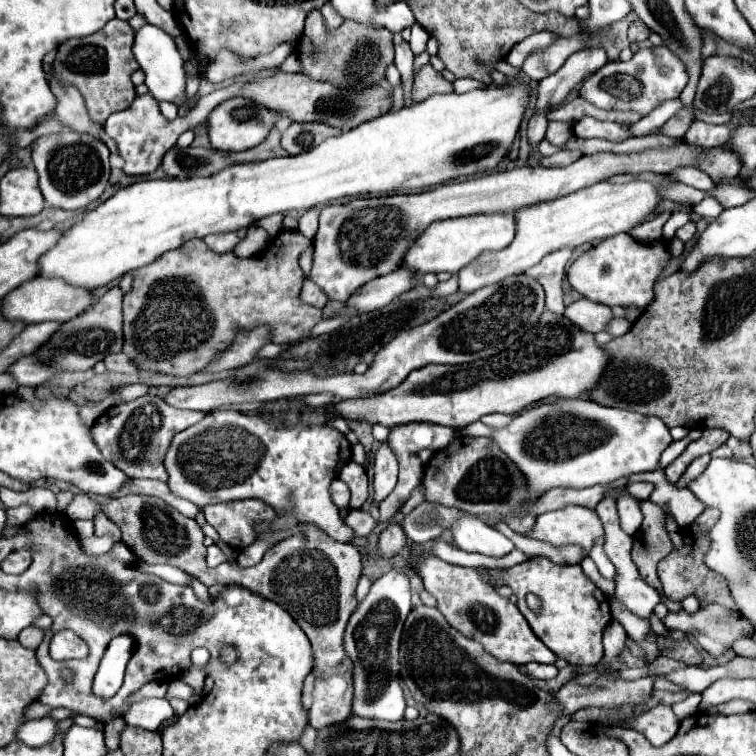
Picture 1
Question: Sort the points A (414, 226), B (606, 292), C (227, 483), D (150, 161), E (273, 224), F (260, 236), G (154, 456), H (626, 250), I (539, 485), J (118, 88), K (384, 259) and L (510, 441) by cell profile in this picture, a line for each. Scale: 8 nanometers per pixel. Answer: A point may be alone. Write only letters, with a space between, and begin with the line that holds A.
A K
B H
C
D
E
F
G
I L
J

